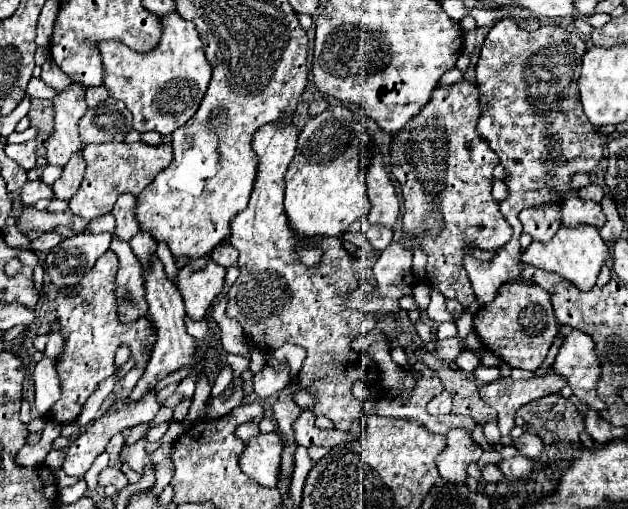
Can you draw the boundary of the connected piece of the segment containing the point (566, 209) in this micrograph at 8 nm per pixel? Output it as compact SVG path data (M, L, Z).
M571 196L561 202L561 226L595 226L605 224L605 214L597 202L587 202L577 196Z

